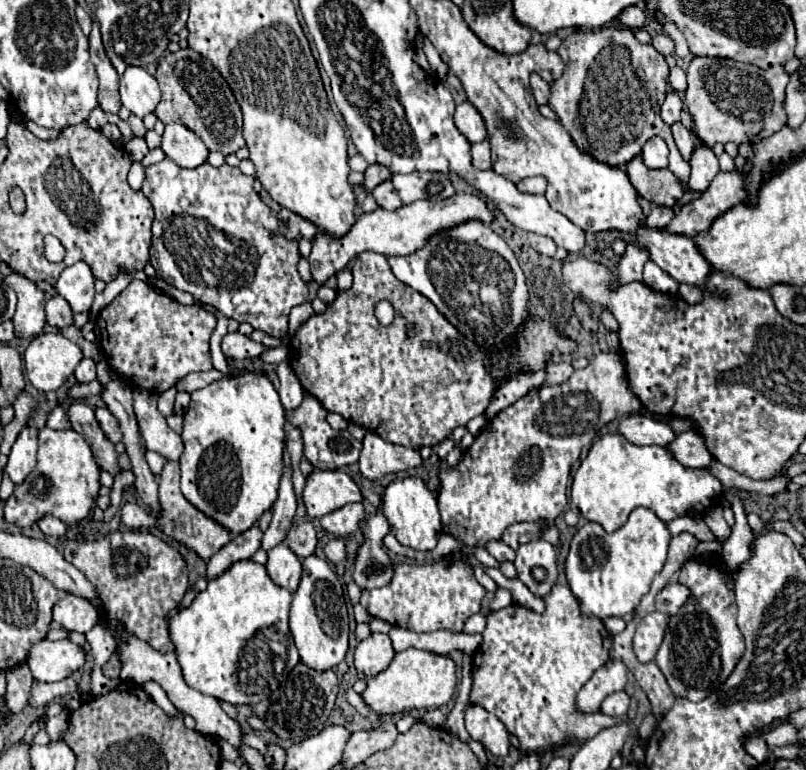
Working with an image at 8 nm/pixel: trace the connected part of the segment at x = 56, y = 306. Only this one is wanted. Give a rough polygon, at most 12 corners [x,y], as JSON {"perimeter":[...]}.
{"perimeter":[[61,295],[45,305],[47,323],[63,329],[73,325],[73,311]]}

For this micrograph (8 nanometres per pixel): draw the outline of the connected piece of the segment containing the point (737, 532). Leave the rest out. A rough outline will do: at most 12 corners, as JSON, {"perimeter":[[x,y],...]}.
{"perimeter":[[727,491],[735,525],[721,541],[729,569],[749,559],[753,531],[747,525],[739,494]]}

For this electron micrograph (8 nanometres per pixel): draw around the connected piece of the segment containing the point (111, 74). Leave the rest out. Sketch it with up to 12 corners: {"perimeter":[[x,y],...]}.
{"perimeter":[[99,23],[89,35],[99,107],[119,113],[119,73],[105,55]]}

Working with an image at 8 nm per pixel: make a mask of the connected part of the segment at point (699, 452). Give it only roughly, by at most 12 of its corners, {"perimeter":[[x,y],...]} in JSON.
{"perimeter":[[697,431],[679,433],[667,451],[685,467],[705,469],[711,455]]}

